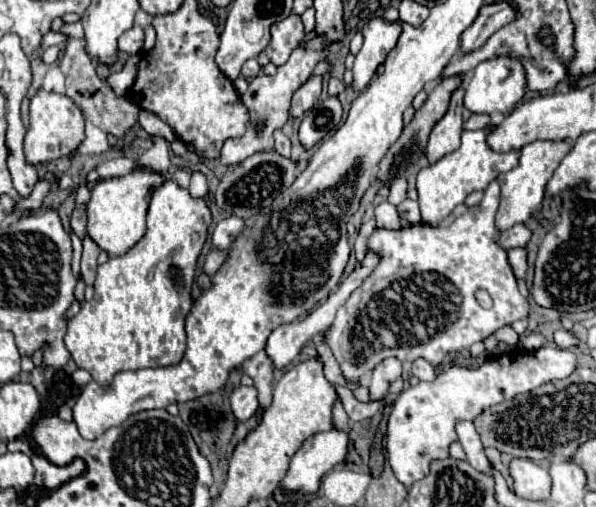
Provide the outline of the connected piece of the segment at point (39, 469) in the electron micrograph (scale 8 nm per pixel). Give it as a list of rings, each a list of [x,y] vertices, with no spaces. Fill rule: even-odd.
[[[32,456],[32,464],[36,468],[34,484],[40,488],[48,488],[48,490],[56,490],[64,482],[68,482],[84,472],[84,462],[80,458],[74,460],[72,464],[60,468],[60,466],[48,462],[44,456]]]

